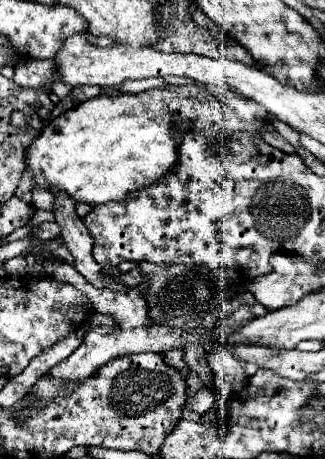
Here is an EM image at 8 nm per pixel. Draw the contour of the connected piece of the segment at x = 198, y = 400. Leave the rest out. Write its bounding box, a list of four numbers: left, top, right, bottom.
[187,388,215,414]

